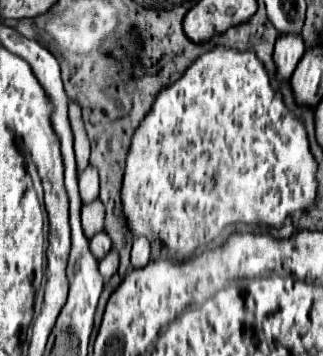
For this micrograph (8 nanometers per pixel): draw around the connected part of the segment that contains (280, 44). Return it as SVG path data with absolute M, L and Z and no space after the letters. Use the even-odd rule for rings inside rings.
M288 32L278 38L276 48L274 48L274 62L278 68L278 78L292 76L304 50L306 50L306 46L304 46L304 38L300 32Z

